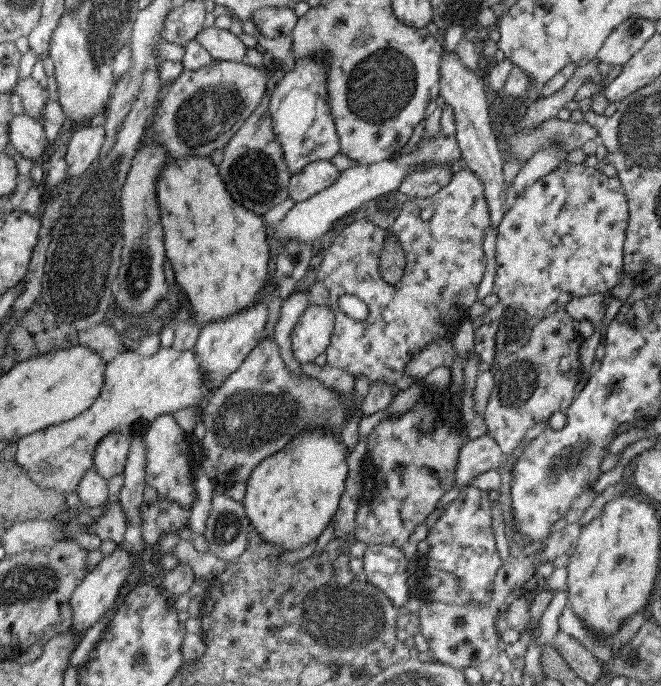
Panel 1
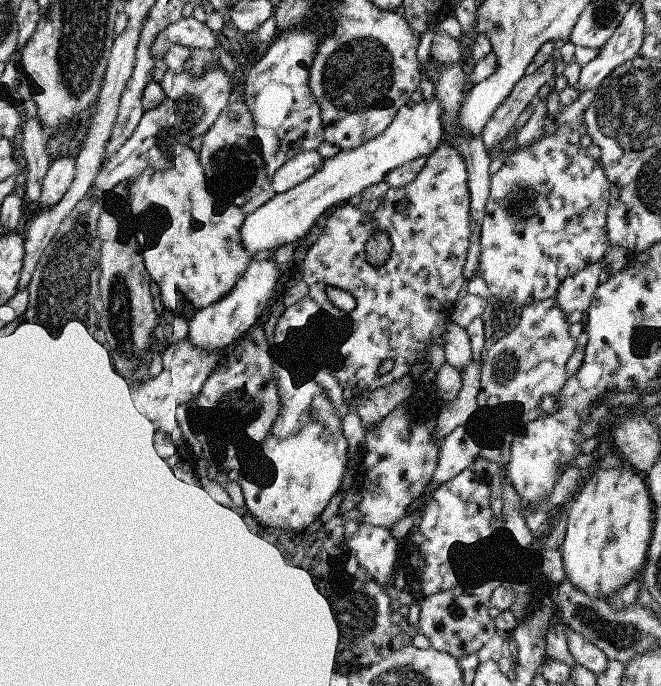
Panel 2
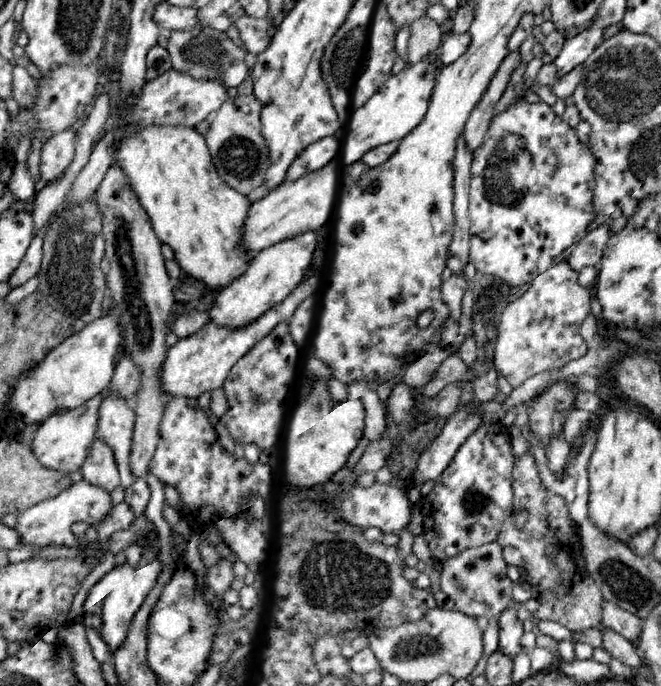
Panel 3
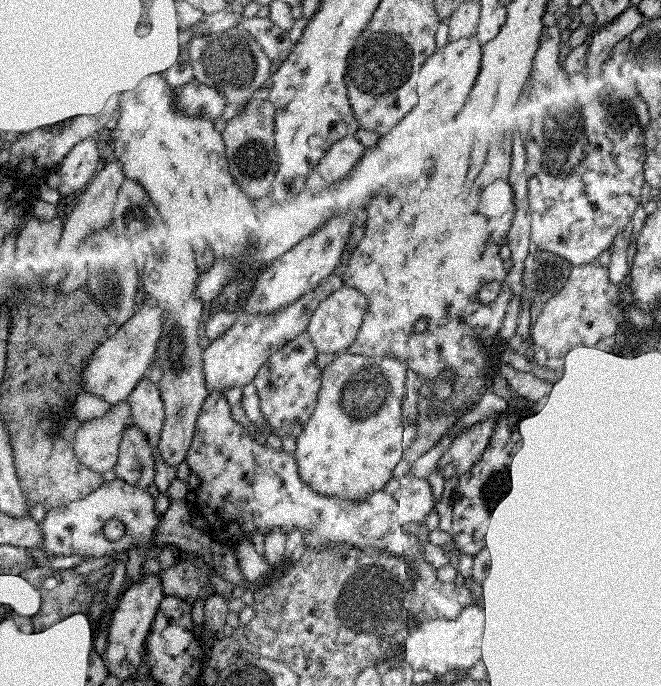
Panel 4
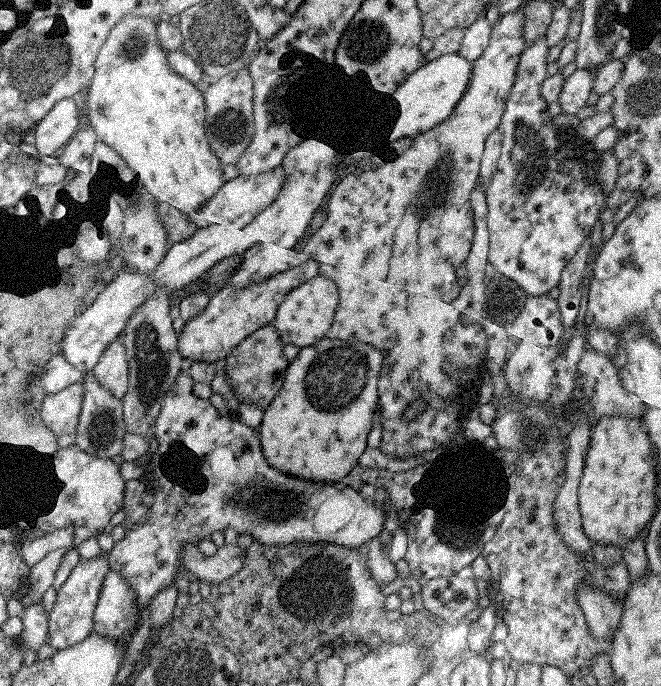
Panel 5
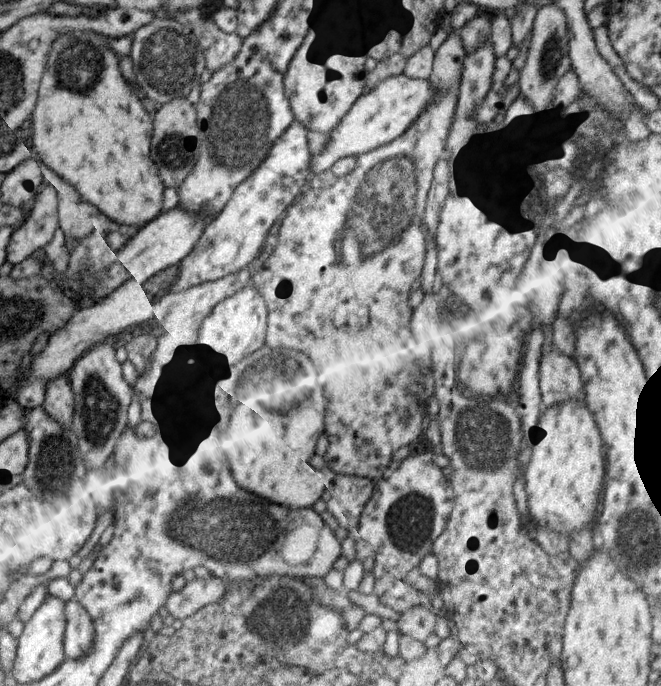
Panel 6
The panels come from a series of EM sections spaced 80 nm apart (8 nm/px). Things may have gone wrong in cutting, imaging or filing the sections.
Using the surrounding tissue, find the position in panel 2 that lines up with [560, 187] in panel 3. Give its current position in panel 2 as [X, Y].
[573, 212]

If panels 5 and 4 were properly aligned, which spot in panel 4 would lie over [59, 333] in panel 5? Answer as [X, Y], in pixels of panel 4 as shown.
[89, 366]

